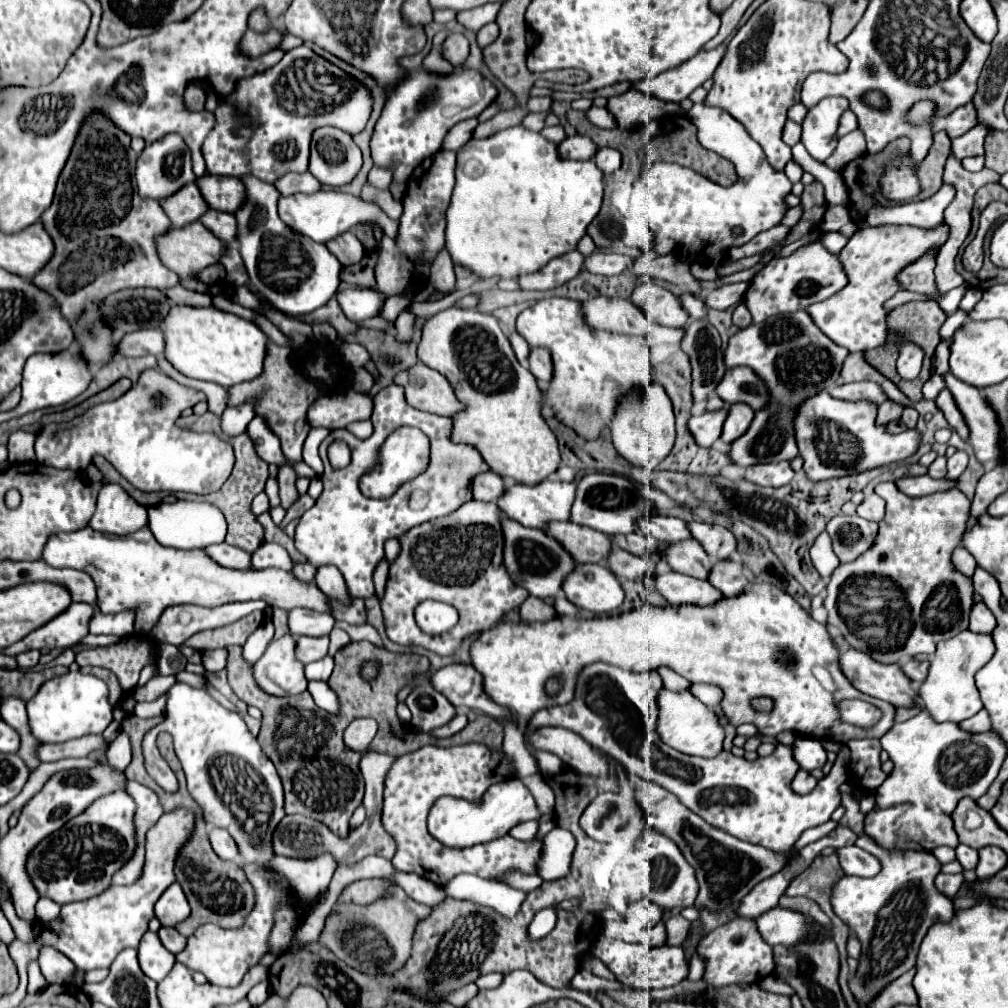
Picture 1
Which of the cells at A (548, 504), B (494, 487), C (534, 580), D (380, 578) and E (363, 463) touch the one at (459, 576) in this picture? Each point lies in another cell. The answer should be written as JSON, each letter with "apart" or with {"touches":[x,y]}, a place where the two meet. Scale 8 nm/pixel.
{"A":{"touches":[499,508]},"B":{"touches":[484,501]},"C":{"touches":[504,564]},"D":{"touches":[385,584]},"E":{"touches":[434,518]}}

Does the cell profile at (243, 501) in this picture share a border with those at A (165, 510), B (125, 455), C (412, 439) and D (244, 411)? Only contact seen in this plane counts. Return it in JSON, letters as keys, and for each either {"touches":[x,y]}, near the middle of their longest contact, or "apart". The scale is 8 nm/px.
{"A":{"touches":[223,516]},"B":{"touches":[231,471]},"C":"apart","D":{"touches":[236,434]}}

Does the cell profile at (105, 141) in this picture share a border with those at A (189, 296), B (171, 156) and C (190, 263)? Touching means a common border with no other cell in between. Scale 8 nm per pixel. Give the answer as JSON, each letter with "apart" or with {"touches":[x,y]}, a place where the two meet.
{"A":{"touches":[172,286]},"B":{"touches":[136,184]},"C":{"touches":[161,259]}}

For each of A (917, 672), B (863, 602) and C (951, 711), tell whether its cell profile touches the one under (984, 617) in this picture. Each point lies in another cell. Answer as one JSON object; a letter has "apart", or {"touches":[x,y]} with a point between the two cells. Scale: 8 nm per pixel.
{"A":"apart","B":{"touches":[969,613]},"C":{"touches":[978,632]}}

